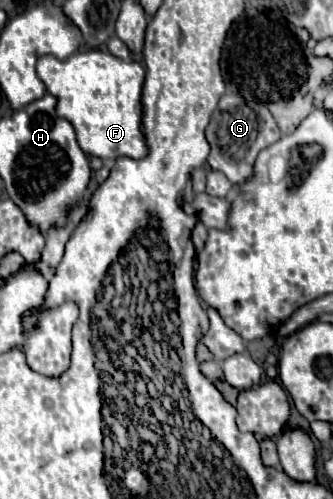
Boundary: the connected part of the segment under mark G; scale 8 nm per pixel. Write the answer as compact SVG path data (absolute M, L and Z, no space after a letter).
M224 94L206 128L206 140L210 144L208 164L210 168L224 172L232 184L244 184L254 172L254 160L258 152L274 144L280 136L280 128L266 106L246 102L242 96Z

